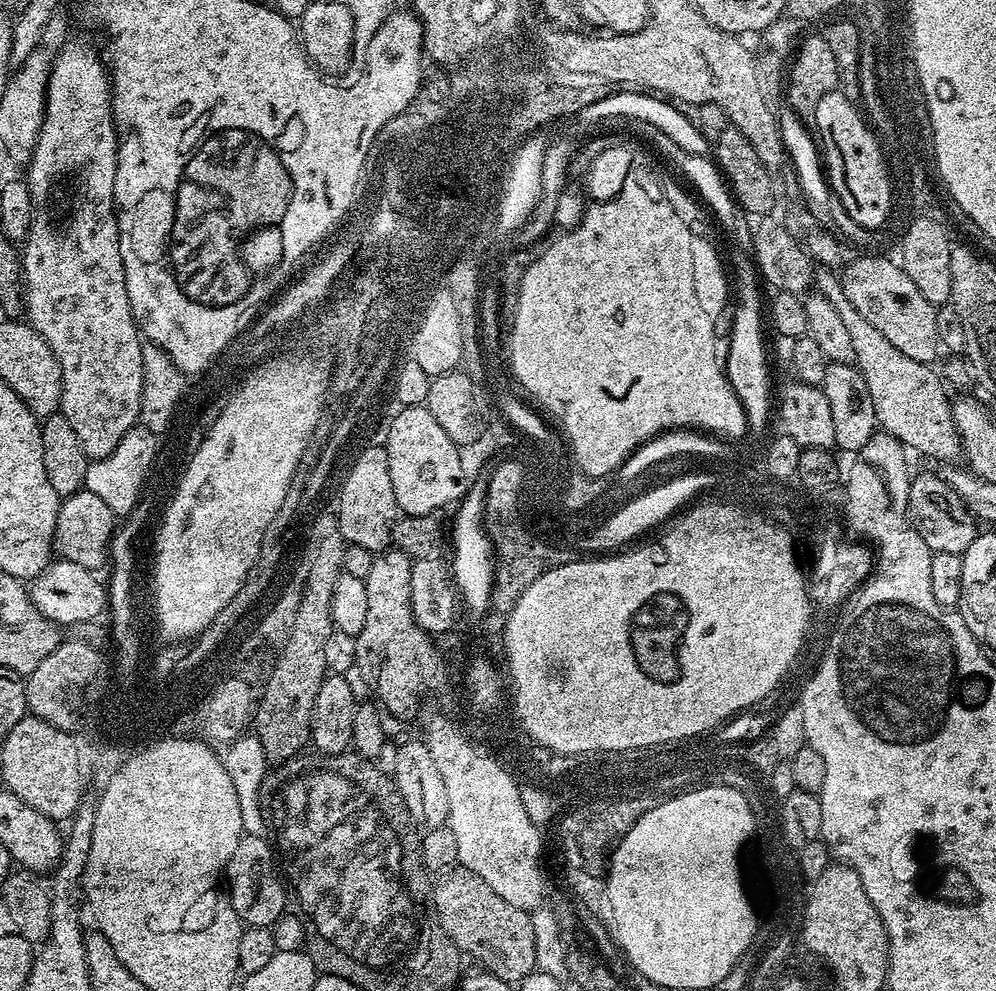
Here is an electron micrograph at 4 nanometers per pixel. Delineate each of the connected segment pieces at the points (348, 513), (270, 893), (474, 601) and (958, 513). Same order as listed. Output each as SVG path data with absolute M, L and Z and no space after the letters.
M370 450L368 456L363 456L358 464L355 464L352 473L352 481L346 482L344 521L339 524L339 532L344 535L345 541L354 546L362 546L373 554L389 547L392 540L392 526L398 519L398 509L394 498L394 486L390 484L390 462L388 453Z
M241 836L238 850L234 850L226 869L226 899L234 914L238 914L241 925L250 928L271 928L272 923L286 911L284 888L276 879L278 860L273 845L266 841L264 836Z
M491 459L484 461L476 476L473 475L464 497L455 509L454 524L450 526L450 540L454 556L450 558L453 580L466 608L474 614L488 612L491 607L492 588L495 584L495 552L487 532L484 530L486 494L489 492L490 478L495 469Z
M916 474L912 476L908 514L912 527L926 542L926 546L932 553L963 554L978 534L976 517L972 515L963 498L939 475L918 476Z

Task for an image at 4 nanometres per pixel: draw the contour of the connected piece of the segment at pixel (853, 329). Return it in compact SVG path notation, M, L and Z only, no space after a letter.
M836 286L827 297L830 306L838 310L838 318L842 318L846 330L850 330L854 363L866 378L866 390L870 390L870 402L874 402L877 425L913 453L921 452L932 460L959 461L962 456L960 435L954 426L952 400L944 393L946 384L941 373L937 369L935 372L935 367L906 358L898 346L892 345L879 330L874 330L874 326L850 306L850 298L846 298L843 287Z

